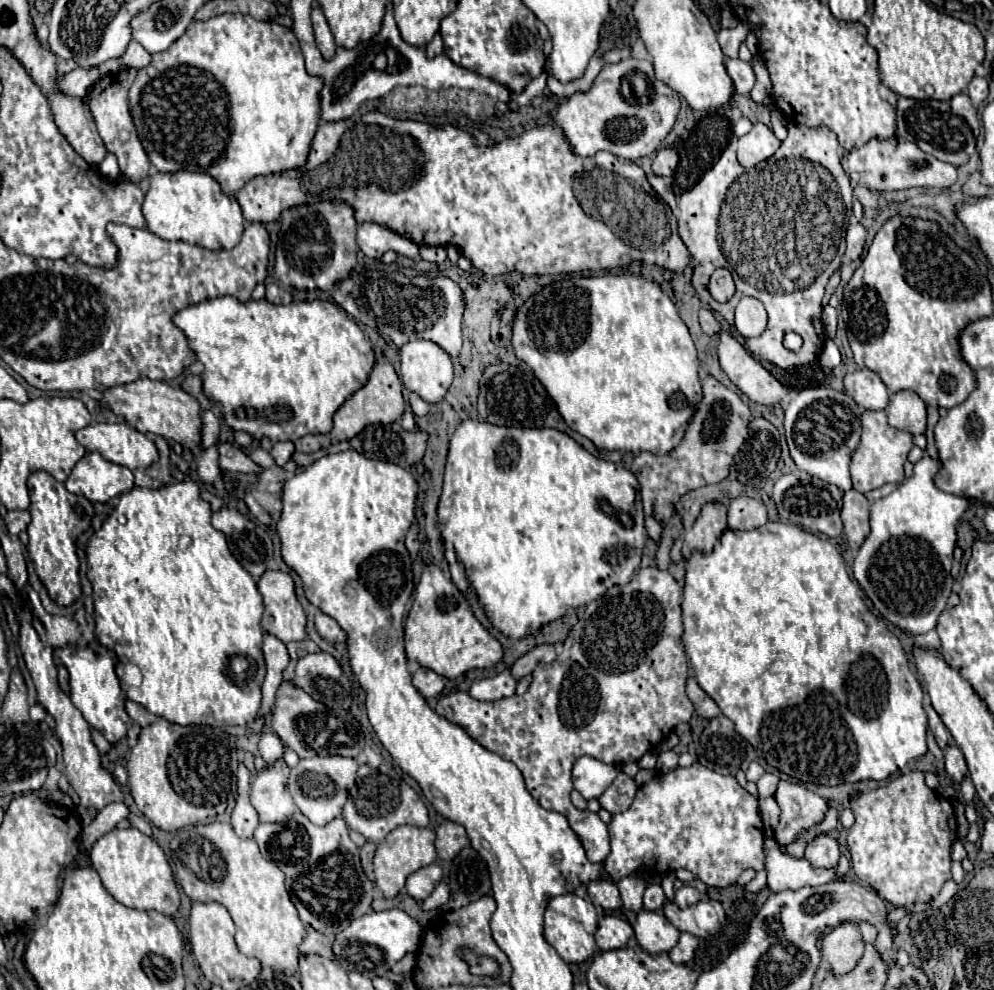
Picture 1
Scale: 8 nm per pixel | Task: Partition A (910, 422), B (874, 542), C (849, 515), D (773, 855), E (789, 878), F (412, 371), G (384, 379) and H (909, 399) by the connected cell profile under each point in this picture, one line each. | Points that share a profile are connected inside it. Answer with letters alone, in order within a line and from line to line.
A H
B
C
D E
F
G

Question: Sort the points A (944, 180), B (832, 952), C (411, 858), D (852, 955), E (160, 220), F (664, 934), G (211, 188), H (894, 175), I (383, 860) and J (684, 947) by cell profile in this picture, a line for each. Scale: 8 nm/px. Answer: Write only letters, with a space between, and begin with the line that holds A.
A H
B D
C I
E G
F
J

